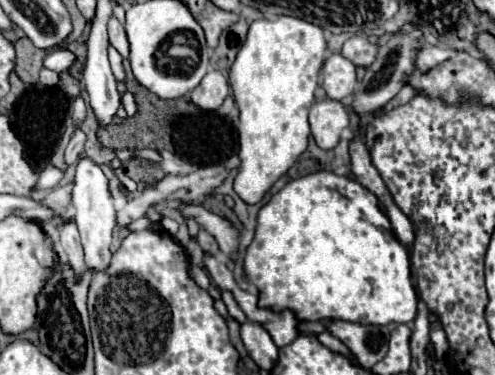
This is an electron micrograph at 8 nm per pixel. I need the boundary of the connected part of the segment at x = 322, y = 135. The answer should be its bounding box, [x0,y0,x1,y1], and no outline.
[309,101,349,149]

